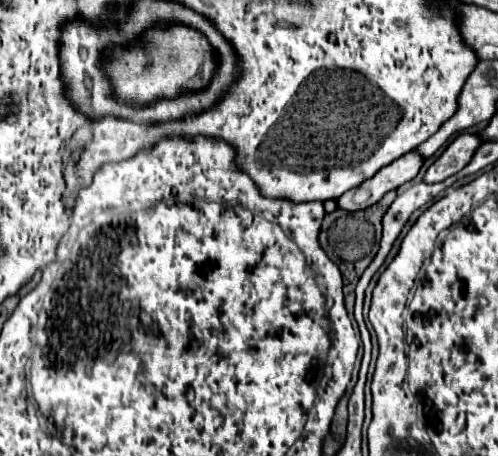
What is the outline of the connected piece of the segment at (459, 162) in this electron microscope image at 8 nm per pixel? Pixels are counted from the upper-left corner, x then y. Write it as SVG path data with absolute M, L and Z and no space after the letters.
M460 134L450 142L450 146L444 150L444 154L428 168L424 182L442 182L448 176L460 172L476 154L482 140L476 134Z

